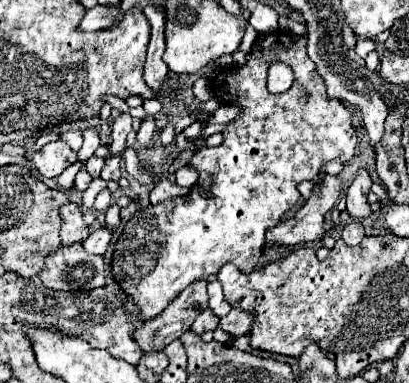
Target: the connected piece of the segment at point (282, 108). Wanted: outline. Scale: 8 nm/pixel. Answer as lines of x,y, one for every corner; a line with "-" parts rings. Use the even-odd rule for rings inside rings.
282,31
262,35
252,45
244,65
218,69
214,77
216,79
210,81
214,97
220,103
234,103
240,107
240,115
224,127
222,145
202,149
192,155
188,167
198,171
198,181
192,185
190,193
186,197
142,207
130,217
116,241
116,251
112,255
114,279
140,307
140,319
144,321
166,309
192,281
216,275
224,263
234,263
244,273
250,273
262,255
264,231
278,225
282,215
300,201
298,183
318,179
320,169
328,161
348,163
354,157
356,131
350,125
350,107
348,103
326,97
326,85
316,73
314,61
306,55
304,35
290,35
-
276,61
290,65
294,71
292,87
280,95
272,95
266,89
268,69
-
304,93
310,97
302,99

